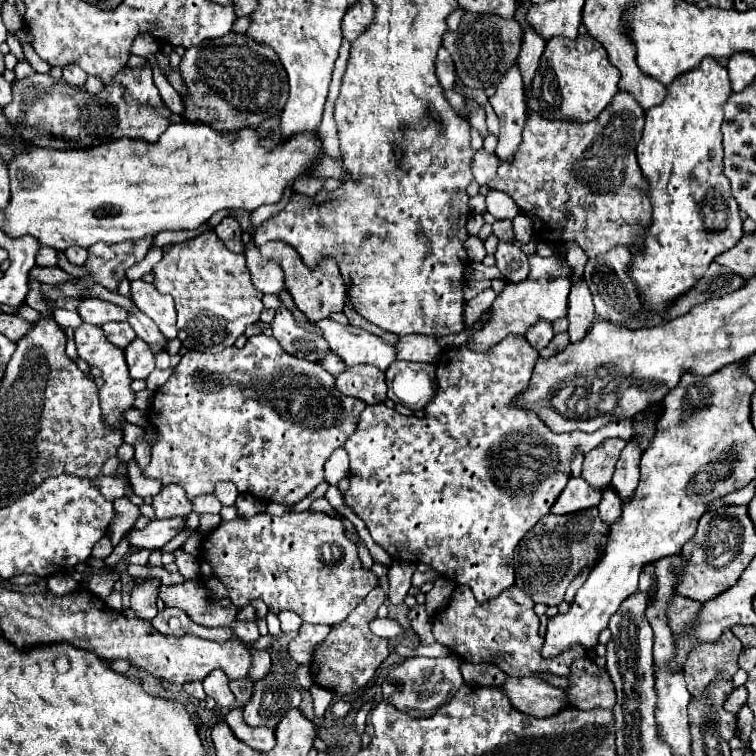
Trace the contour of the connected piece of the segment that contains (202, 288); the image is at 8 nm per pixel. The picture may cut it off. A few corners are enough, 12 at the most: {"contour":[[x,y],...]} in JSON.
{"contour":[[213,231],[155,265],[187,349],[221,353],[259,321],[245,255]]}

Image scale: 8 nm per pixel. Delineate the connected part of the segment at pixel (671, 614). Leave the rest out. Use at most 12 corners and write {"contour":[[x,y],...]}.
{"contour":[[673,593],[667,609],[671,631],[689,625],[699,601]]}

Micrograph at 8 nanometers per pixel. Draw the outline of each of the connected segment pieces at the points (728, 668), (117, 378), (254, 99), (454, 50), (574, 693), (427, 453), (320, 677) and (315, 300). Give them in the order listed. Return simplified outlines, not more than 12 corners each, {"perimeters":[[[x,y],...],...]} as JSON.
{"perimeters":[[[733,633],[701,645],[685,663],[693,697],[707,695],[711,679],[731,679],[743,645]],[[97,325],[75,329],[77,353],[97,367],[103,423],[119,429],[135,391],[123,349]],[[245,33],[189,47],[185,119],[259,127],[289,95],[277,53]],[[465,13],[443,35],[469,89],[495,87],[517,63],[515,19]],[[589,659],[569,667],[567,703],[613,709],[607,671]],[[449,347],[423,417],[367,405],[345,503],[485,603],[633,419],[511,409],[539,351]],[[375,587],[315,645],[315,684],[355,693],[389,657],[369,629],[385,601]],[[291,245],[259,251],[277,261],[285,289],[309,321],[343,311],[347,293],[337,265],[309,271]]]}

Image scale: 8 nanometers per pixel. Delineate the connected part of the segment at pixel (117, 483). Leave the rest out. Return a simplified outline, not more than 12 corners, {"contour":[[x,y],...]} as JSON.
{"contour":[[125,475],[97,477],[101,493],[109,501],[129,497],[135,505],[143,501],[131,493]]}

